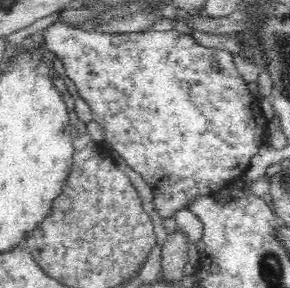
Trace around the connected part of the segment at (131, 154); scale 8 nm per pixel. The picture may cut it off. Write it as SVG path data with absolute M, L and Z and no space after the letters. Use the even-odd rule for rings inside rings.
M62 21L50 24L44 30L43 48L48 57L56 57L61 60L65 68L67 82L71 82L81 97L92 110L92 117L104 132L104 146L115 150L127 164L141 175L145 183L149 185L154 194L153 204L160 218L171 218L175 216L177 210L187 208L195 198L199 196L213 197L216 193L230 185L234 180L243 180L251 158L259 152L259 148L265 144L267 138L267 128L269 121L263 114L260 102L256 102L255 97L249 90L250 84L237 70L234 56L225 50L213 50L204 48L197 44L191 35L184 35L176 29L169 31L155 31L152 28L143 32L125 32L123 34L107 34L97 30L84 31L79 28L70 27ZM213 62L217 63L217 70L213 67Z

